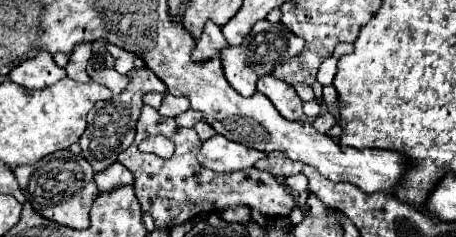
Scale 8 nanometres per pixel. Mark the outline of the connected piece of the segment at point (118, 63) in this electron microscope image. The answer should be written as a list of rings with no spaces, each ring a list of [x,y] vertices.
[[[107,44],[107,50],[115,58],[115,70],[121,74],[129,74],[133,68],[145,66],[143,58],[139,58],[137,54],[131,54],[129,50],[123,50],[123,48],[113,46],[113,44]]]

